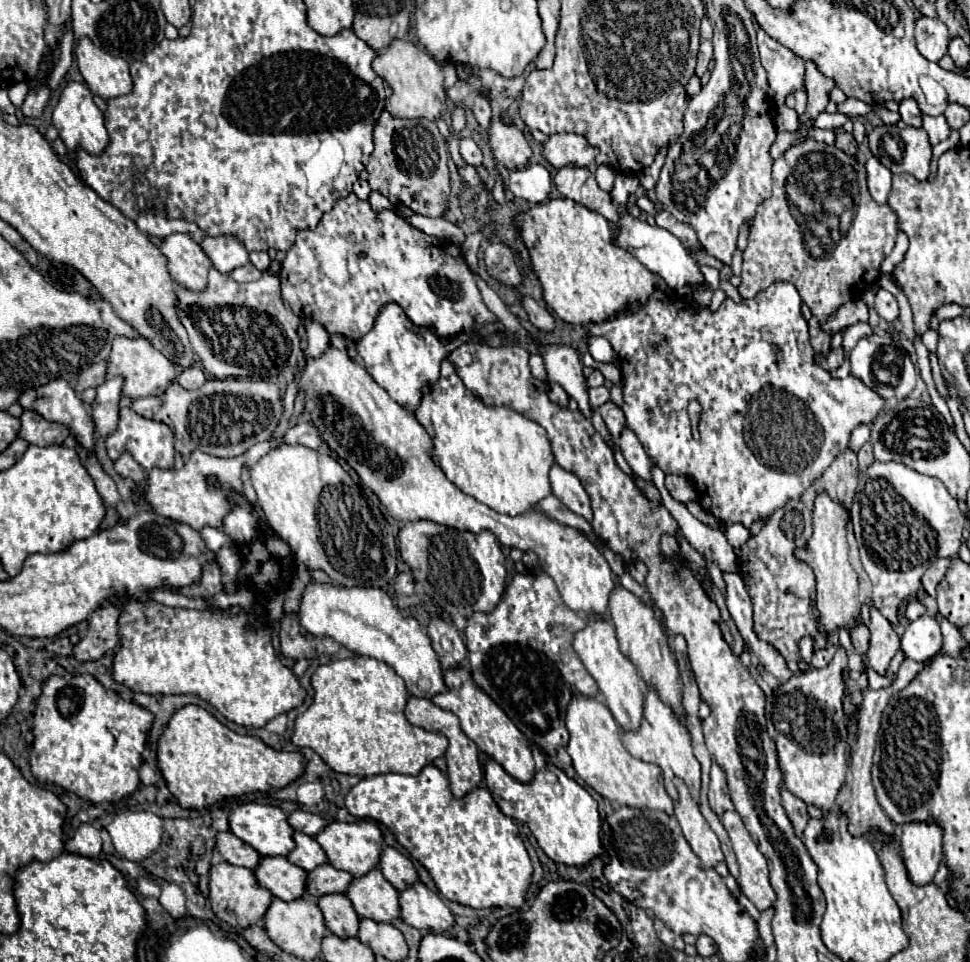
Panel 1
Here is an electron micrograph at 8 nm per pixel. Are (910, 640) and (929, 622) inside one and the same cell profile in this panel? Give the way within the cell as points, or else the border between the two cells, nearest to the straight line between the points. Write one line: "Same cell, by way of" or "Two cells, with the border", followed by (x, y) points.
Same cell, by way of (927, 625)

